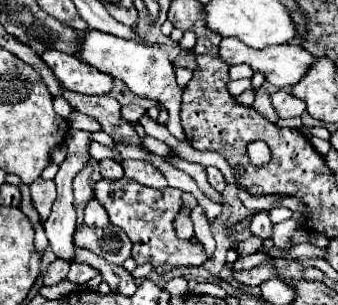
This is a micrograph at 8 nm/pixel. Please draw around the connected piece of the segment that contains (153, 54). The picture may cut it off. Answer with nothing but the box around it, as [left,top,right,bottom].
[77,29,185,141]

